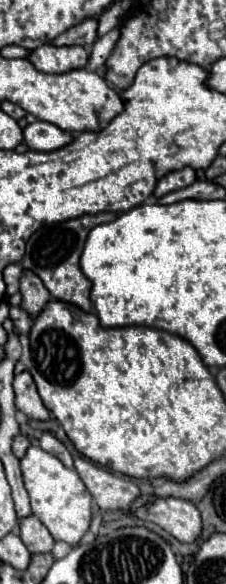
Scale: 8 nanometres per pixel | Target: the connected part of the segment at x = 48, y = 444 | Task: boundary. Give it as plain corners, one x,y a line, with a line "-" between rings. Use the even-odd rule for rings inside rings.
45,432
45,434
39,438
39,446
41,446
43,450
47,450
49,454
57,456
67,468
73,468
73,456
69,454
69,450
67,450
67,448
65,448
53,434

